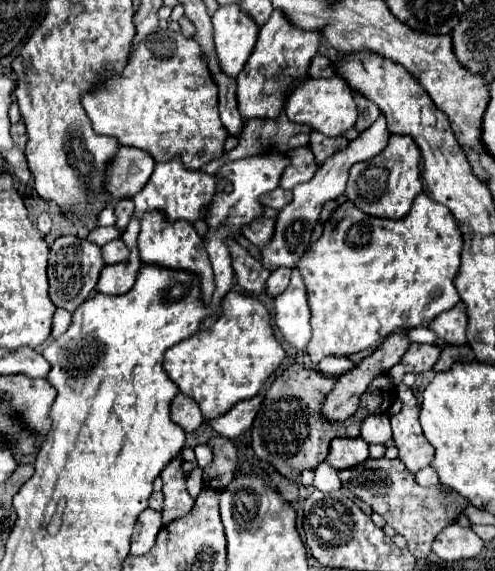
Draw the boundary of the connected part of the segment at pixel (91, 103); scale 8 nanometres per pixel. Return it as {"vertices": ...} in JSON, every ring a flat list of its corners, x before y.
{"vertices":[[169,29,157,31,149,39,143,39,131,53,129,65,125,65,121,77,117,77,117,81,105,81,101,89,81,97,81,105,89,115,95,133,111,135,121,145,143,149,153,155,155,161,171,161,179,155,189,169,201,169,205,163,223,157,223,145,229,137,225,125,219,119,217,85,211,79,197,41]]}

